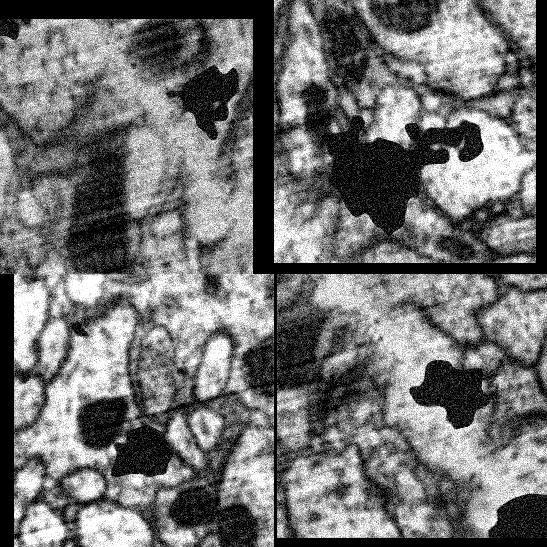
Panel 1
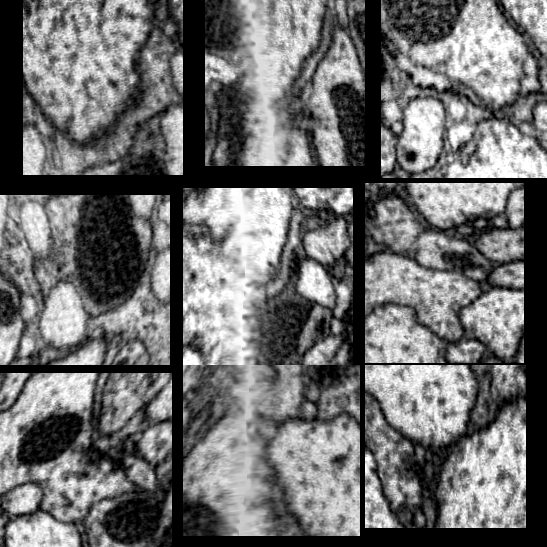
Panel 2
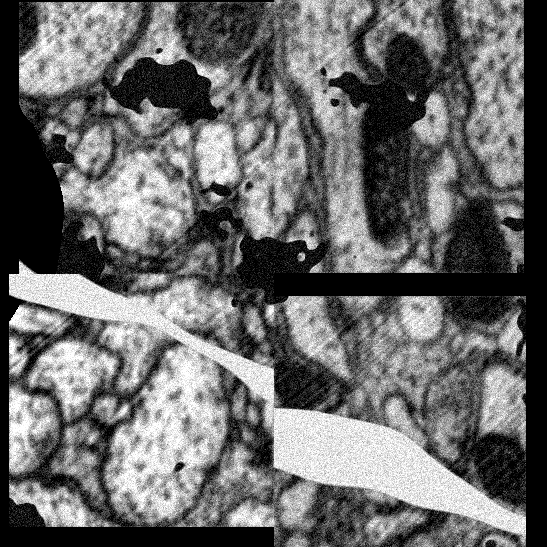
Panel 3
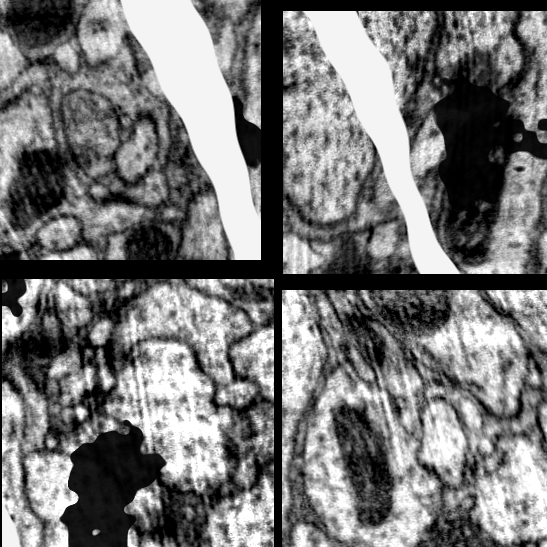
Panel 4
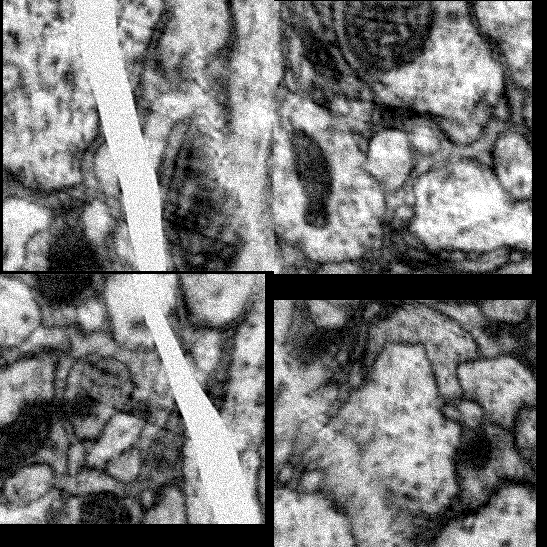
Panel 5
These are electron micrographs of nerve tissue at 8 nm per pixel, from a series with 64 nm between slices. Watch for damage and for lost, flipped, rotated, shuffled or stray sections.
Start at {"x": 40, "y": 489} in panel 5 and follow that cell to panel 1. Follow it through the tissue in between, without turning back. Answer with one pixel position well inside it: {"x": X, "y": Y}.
{"x": 87, "y": 486}

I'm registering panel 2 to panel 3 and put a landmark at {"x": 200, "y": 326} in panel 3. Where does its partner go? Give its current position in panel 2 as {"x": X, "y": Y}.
{"x": 386, "y": 297}

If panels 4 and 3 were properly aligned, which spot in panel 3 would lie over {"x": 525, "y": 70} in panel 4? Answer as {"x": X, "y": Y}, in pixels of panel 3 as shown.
{"x": 360, "y": 51}

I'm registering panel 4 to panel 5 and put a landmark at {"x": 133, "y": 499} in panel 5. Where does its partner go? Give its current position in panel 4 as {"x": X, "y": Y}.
{"x": 172, "y": 225}

